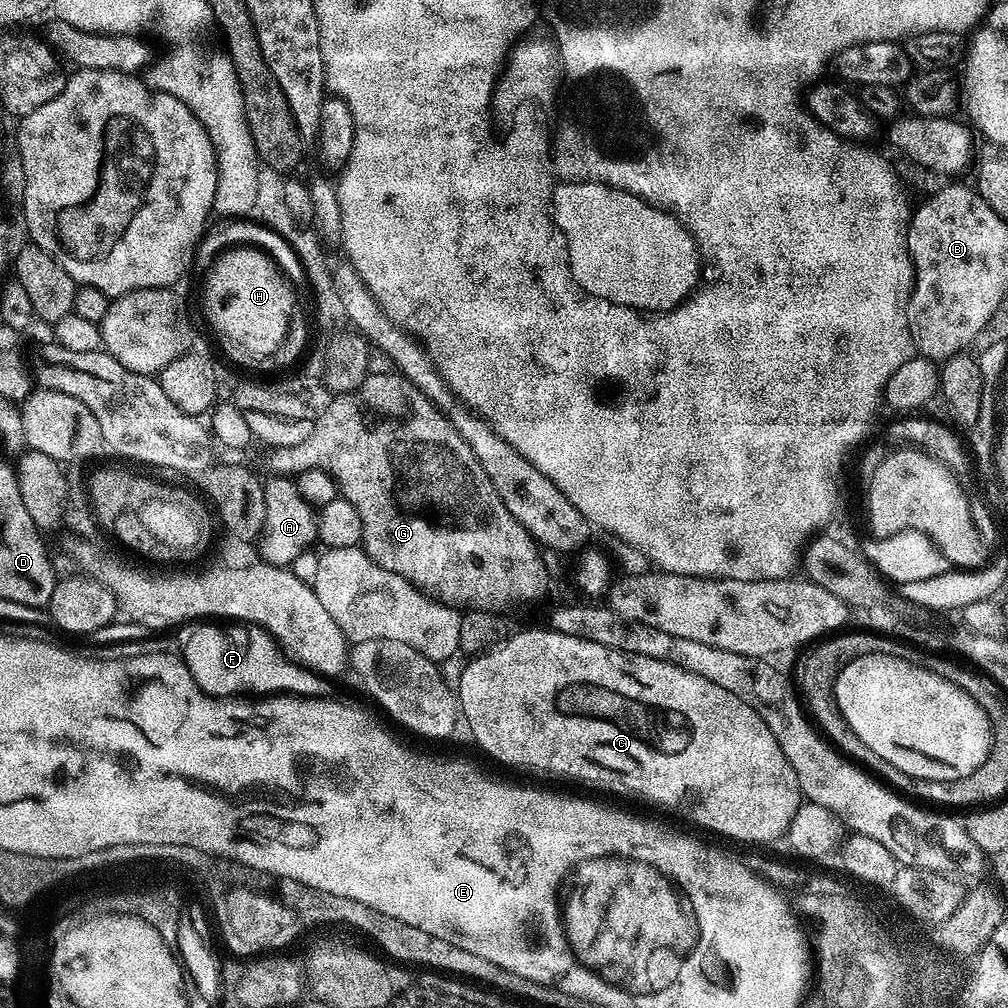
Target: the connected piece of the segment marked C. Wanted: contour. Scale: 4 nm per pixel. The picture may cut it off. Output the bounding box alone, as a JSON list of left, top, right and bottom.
[458,628,802,844]

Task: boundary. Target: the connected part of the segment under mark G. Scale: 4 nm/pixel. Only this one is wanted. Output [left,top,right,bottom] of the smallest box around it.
[268,371,548,613]

